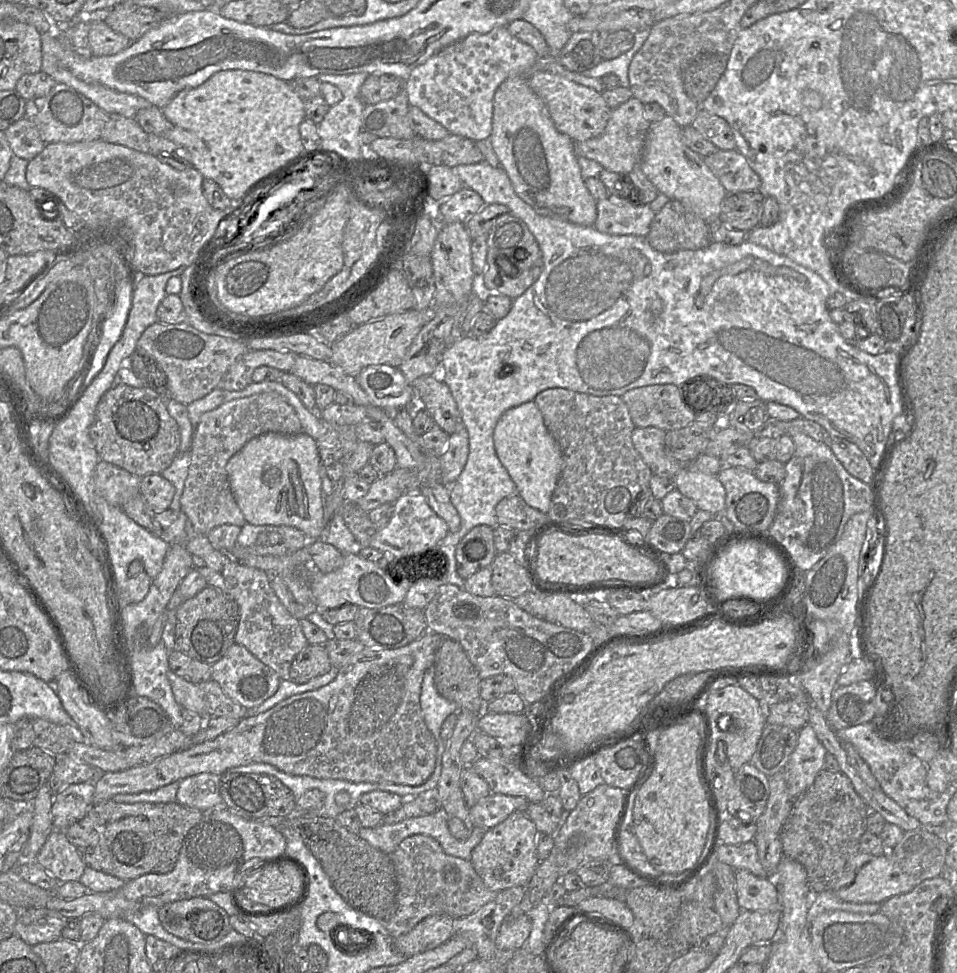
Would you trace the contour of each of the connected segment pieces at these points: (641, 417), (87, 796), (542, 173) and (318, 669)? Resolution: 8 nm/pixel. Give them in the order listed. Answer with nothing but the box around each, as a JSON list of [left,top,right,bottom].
[[621,384,696,432],[51,782,94,830],[488,75,597,226],[289,645,332,684]]

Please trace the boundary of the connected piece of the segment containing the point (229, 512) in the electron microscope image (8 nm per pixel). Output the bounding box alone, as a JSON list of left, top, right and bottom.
[180,392,303,535]

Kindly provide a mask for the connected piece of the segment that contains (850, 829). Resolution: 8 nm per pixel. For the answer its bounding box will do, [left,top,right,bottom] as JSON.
[780,770,868,894]

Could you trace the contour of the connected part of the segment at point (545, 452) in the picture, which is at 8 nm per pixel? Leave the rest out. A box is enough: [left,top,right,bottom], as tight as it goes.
[493,400,564,513]

